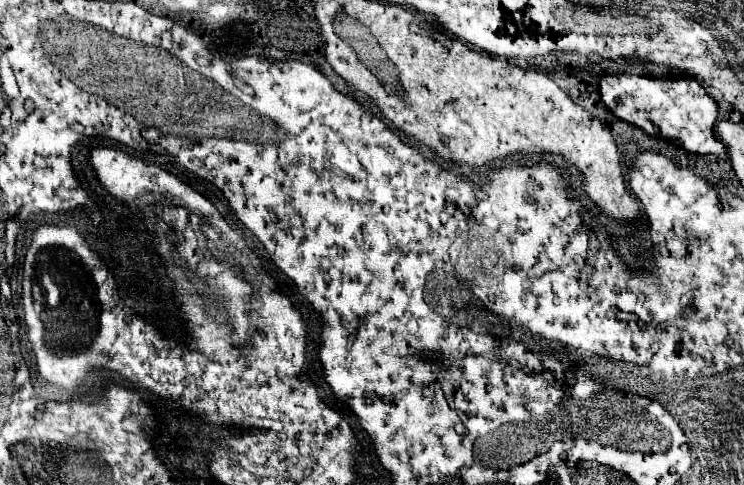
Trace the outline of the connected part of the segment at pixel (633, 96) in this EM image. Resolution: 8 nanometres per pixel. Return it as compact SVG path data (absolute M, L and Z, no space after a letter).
M607 74L599 80L599 92L603 102L607 104L607 108L619 116L621 120L645 130L649 136L657 136L663 138L675 146L685 148L687 152L697 152L697 154L715 154L715 156L725 156L727 148L721 140L717 140L717 136L713 134L713 126L717 126L717 118L719 118L719 106L717 100L711 98L705 88L693 80L693 78L679 78L679 80L653 80L653 78L645 78L645 76L637 76L637 74Z

